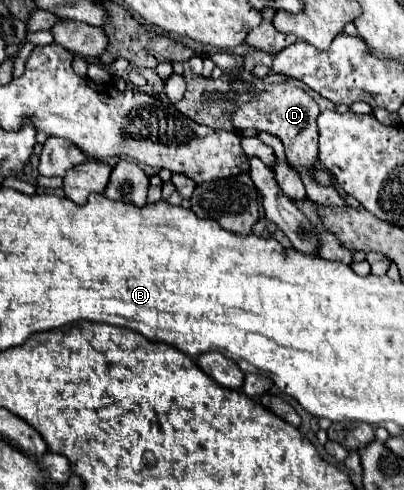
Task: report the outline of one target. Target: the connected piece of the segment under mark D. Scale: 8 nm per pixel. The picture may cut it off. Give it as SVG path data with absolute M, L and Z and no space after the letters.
M286 82L286 84L268 86L250 104L240 106L234 112L232 122L238 130L256 128L256 130L278 136L286 146L286 160L290 162L292 170L300 176L314 178L314 172L318 170L318 166L316 166L316 162L318 162L318 128L316 128L318 114L320 114L320 110L318 110L318 104L314 102L314 98L310 94L306 94L302 88Z

